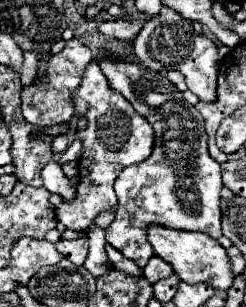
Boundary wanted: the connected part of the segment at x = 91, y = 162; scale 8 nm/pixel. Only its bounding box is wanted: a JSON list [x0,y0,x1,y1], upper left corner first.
[56,61,154,231]

